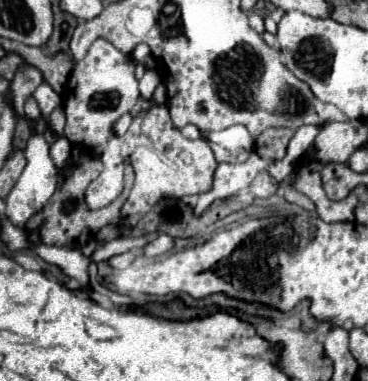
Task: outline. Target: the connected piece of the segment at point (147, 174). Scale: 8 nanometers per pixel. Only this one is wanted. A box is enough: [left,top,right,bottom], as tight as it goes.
[121,105,217,227]

